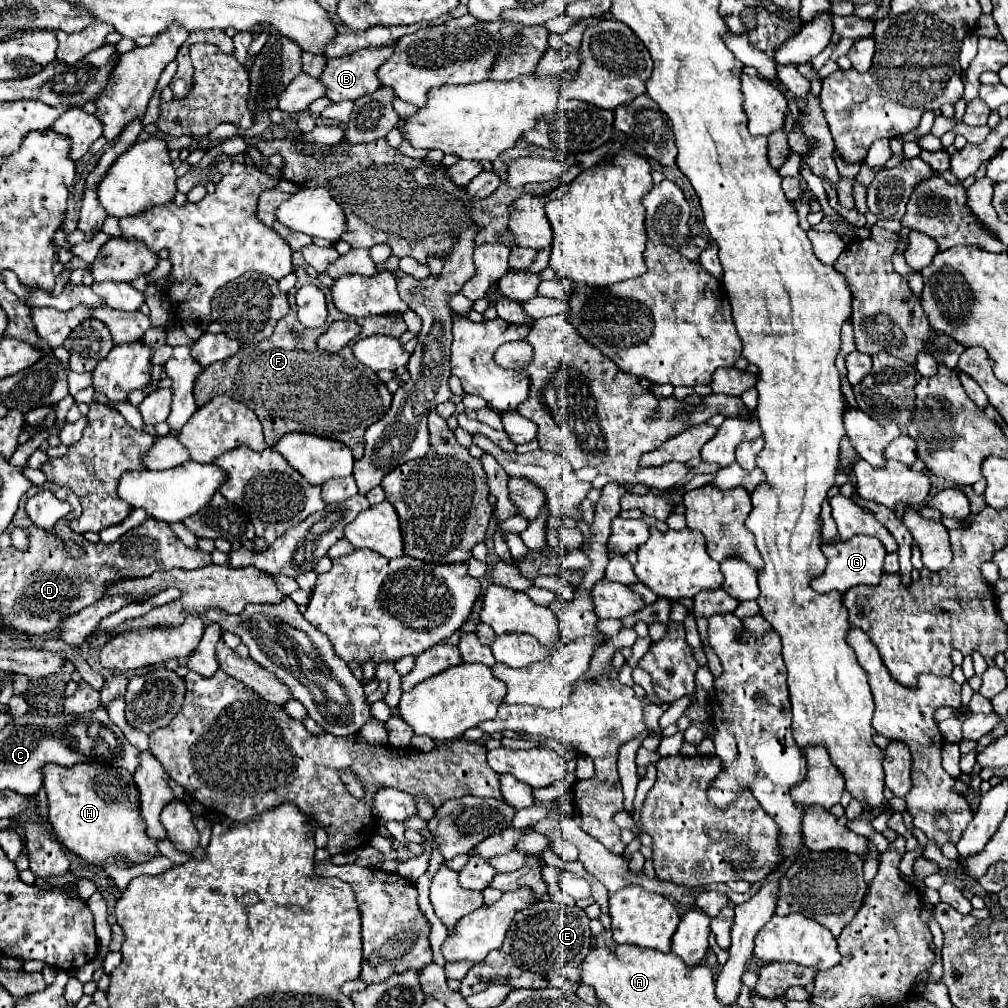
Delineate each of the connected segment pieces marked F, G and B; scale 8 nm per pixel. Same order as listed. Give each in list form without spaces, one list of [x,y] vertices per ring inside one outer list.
[[[292,288],[288,292],[290,312],[286,314],[286,318],[282,318],[276,324],[274,334],[268,340],[264,340],[260,344],[242,346],[238,350],[238,354],[234,354],[222,362],[214,362],[210,368],[204,368],[202,374],[198,374],[198,382],[194,384],[196,404],[204,406],[216,394],[224,394],[228,398],[234,398],[234,400],[250,406],[250,410],[256,412],[256,416],[260,418],[260,422],[264,426],[264,436],[266,436],[268,448],[272,448],[284,434],[306,432],[306,434],[316,434],[316,436],[338,440],[338,442],[346,444],[352,450],[354,458],[358,460],[364,454],[366,428],[386,414],[386,410],[390,408],[390,402],[392,402],[392,394],[388,392],[386,384],[376,376],[376,372],[366,368],[352,354],[352,344],[358,338],[354,338],[348,346],[344,346],[336,354],[322,352],[316,348],[316,338],[324,332],[324,328],[300,328],[300,322],[296,318],[294,294],[296,294],[296,288]]]
[[[854,536],[854,538],[844,540],[844,542],[824,544],[822,546],[822,552],[828,558],[828,566],[822,572],[822,576],[818,576],[812,582],[812,588],[816,592],[826,594],[826,592],[838,590],[838,592],[844,594],[852,586],[858,586],[858,584],[876,586],[880,582],[880,576],[884,572],[884,556],[886,556],[886,550],[884,550],[882,542],[878,542],[878,538],[872,538],[872,536]]]
[[[394,46],[362,48],[344,58],[326,58],[320,82],[326,86],[326,98],[330,102],[358,100],[380,88],[376,70],[390,58]]]

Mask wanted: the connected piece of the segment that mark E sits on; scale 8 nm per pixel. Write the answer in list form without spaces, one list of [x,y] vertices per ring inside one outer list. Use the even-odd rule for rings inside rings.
[[[536,902],[528,910],[514,916],[514,922],[506,934],[500,950],[490,952],[480,964],[476,964],[462,980],[460,994],[464,998],[486,990],[496,982],[510,982],[512,988],[564,988],[576,990],[580,986],[578,966],[590,950],[588,916],[582,908],[564,908],[558,902]]]

